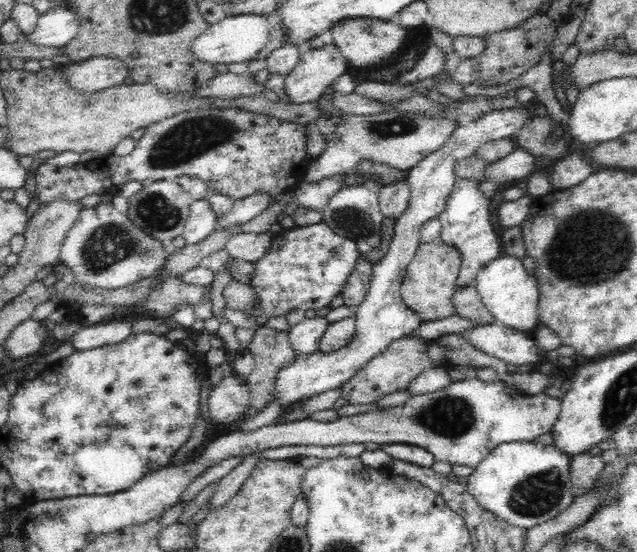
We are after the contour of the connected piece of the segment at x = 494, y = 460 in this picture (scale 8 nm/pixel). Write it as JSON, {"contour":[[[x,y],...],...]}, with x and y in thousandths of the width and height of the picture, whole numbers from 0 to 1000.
{"contour":[[[812,799],[779,808],[733,864],[735,891],[763,926],[804,951],[832,958],[879,933],[901,908],[901,879],[895,870],[896,826],[878,817],[871,806],[840,799]]]}

